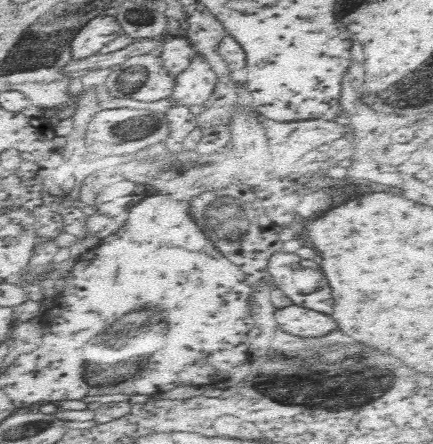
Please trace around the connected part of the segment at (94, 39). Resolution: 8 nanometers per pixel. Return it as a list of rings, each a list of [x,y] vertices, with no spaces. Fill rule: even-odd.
[[[94,17],[71,37],[71,57],[78,61],[98,55],[112,39],[125,37],[122,33],[124,31],[114,17]]]

